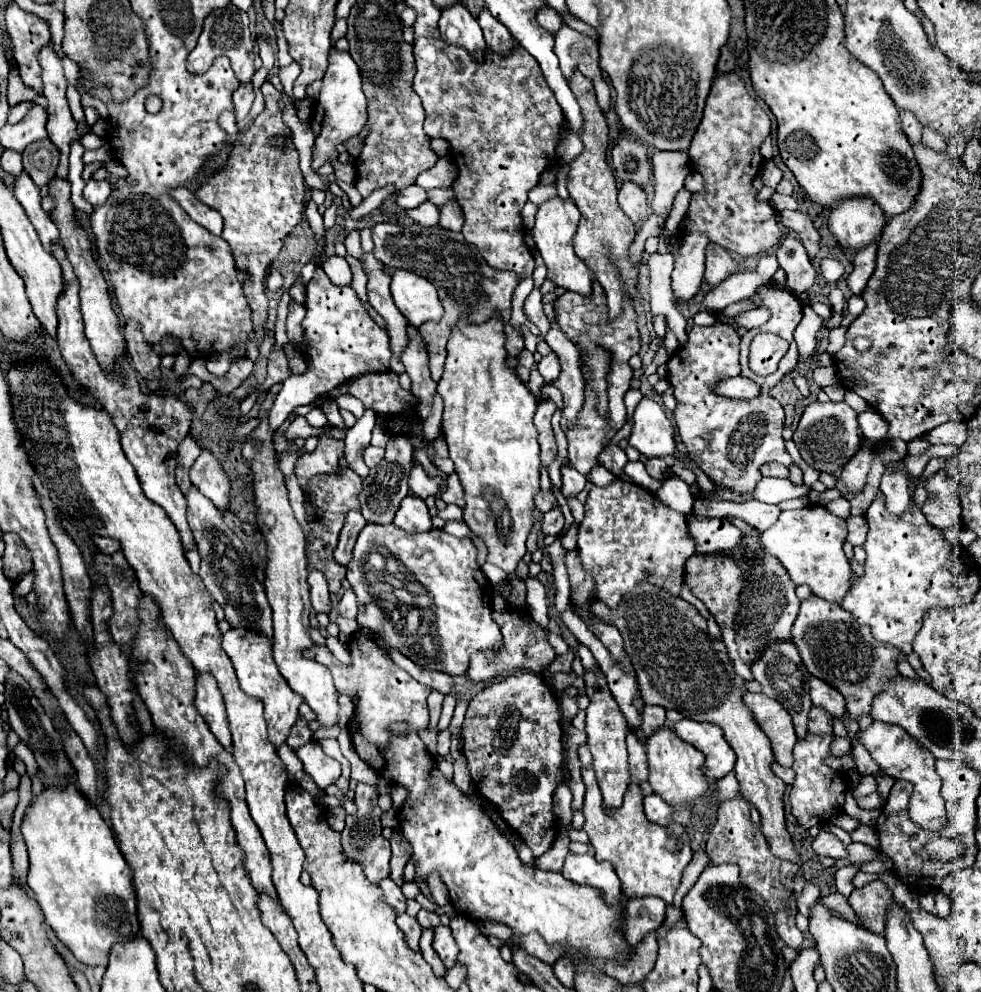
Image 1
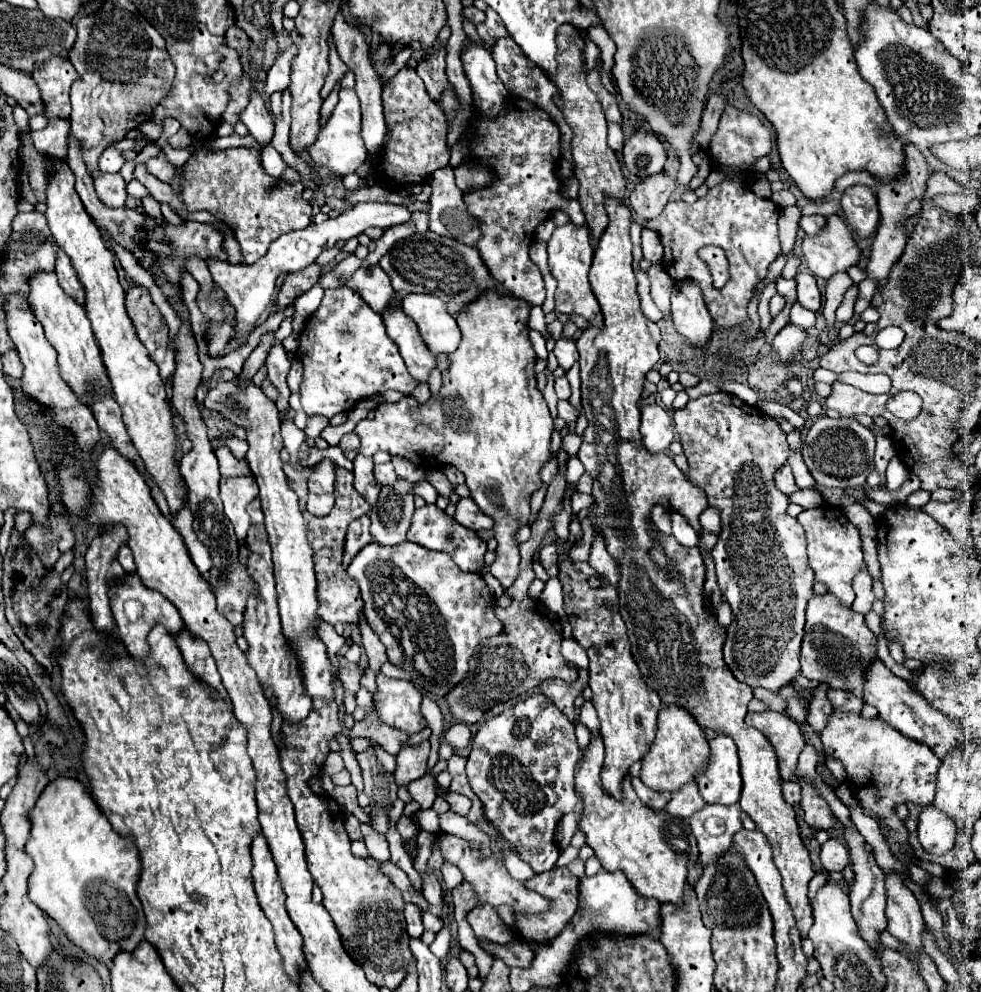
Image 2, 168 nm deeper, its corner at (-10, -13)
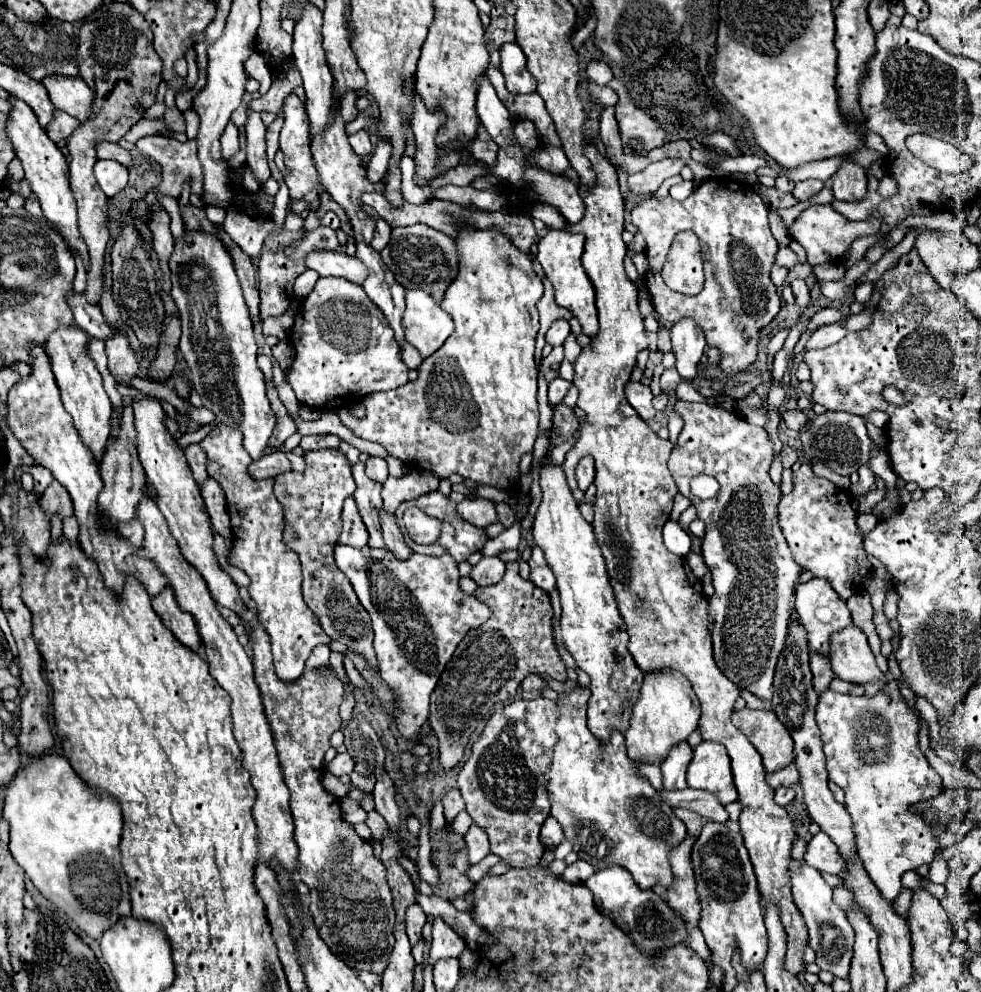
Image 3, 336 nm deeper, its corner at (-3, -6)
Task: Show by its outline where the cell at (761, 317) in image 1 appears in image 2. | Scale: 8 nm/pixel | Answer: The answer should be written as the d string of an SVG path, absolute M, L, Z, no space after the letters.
M797 273L795 279L797 279L797 301L809 311L817 311L821 307L821 293L817 289L815 277L807 273Z

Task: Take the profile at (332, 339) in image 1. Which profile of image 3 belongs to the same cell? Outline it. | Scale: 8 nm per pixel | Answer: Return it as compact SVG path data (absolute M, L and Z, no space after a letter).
M318 278L314 290L302 300L300 310L296 312L290 344L296 356L286 380L296 392L300 404L320 412L348 408L352 398L362 398L378 390L394 390L396 386L408 382L408 366L400 356L400 346L384 314L372 306L372 300L364 294L362 286L356 286L346 278Z

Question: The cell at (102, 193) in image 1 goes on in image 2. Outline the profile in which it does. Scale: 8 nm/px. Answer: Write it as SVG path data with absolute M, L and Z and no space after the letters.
M97 173L95 175L95 189L99 199L107 207L123 207L127 199L127 183L119 173Z

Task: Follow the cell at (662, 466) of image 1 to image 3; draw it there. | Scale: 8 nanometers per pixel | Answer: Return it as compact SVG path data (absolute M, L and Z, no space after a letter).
M586 144L586 156L590 158L598 180L592 190L584 190L584 186L580 186L586 212L576 226L568 228L580 228L585 236L581 262L596 290L600 330L590 340L590 344L582 348L574 362L576 374L572 382L580 390L578 408L586 412L586 420L580 424L580 436L568 450L562 468L568 484L572 484L572 474L580 458L592 456L596 462L596 502L592 526L606 560L620 614L628 626L628 650L642 672L658 672L668 668L684 674L702 706L702 738L726 746L732 760L738 802L742 804L740 828L744 846L748 848L750 860L754 864L764 900L776 900L780 910L780 918L788 934L788 950L784 962L786 970L798 974L804 970L802 954L808 942L808 932L804 918L794 904L788 876L796 832L788 812L774 802L774 788L766 782L762 756L744 736L744 732L730 720L734 702L740 696L740 686L724 678L712 658L708 598L704 598L700 590L700 580L694 576L684 558L672 554L664 546L662 526L670 518L672 502L678 494L676 482L666 466L672 444L670 440L658 438L650 430L650 426L628 404L624 394L624 388L636 366L638 352L646 350L650 344L644 318L638 310L638 288L626 276L624 267L627 255L627 247L622 239L625 230L624 200L614 166L604 156L600 156L592 144Z

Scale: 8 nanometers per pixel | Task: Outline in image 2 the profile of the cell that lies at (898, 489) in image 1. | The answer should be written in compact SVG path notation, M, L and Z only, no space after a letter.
M893 457L887 467L887 489L897 491L903 485L903 481L907 479L907 475L909 475L909 471L903 465L903 461L899 457Z

